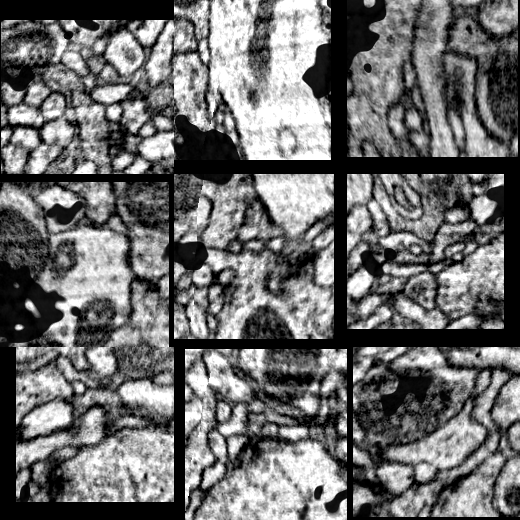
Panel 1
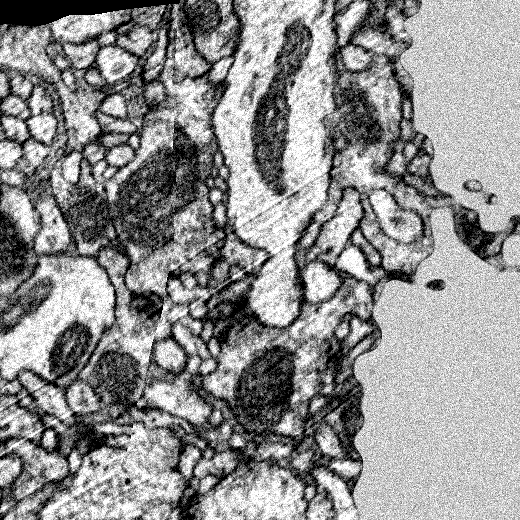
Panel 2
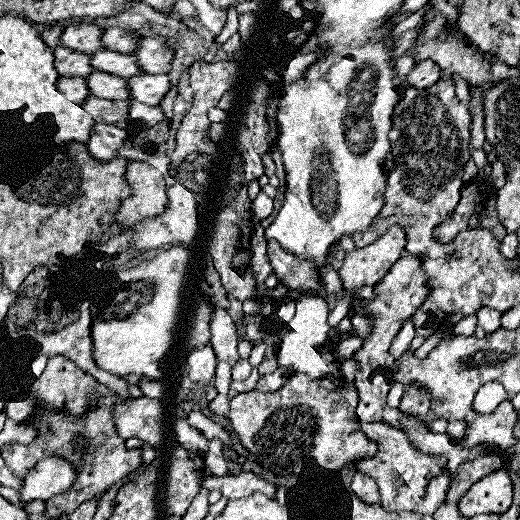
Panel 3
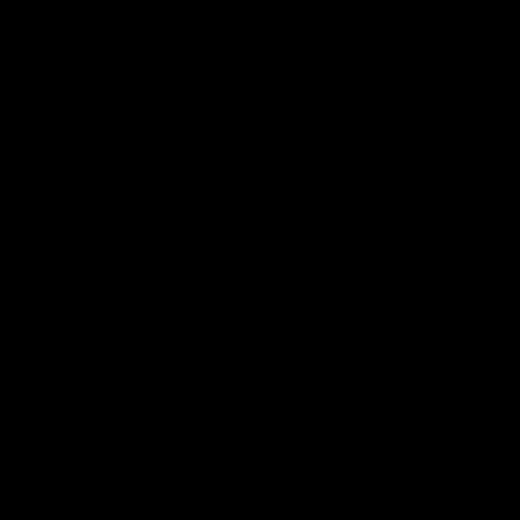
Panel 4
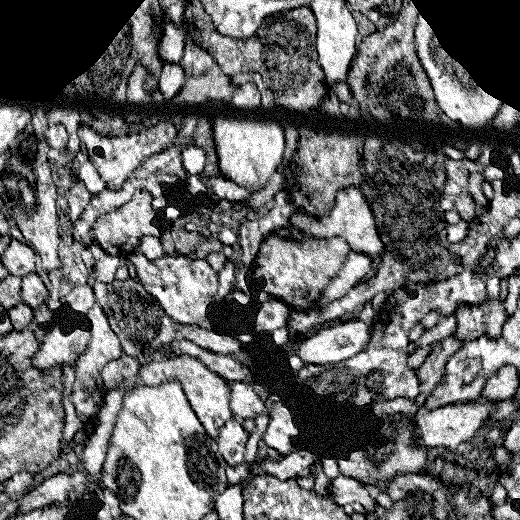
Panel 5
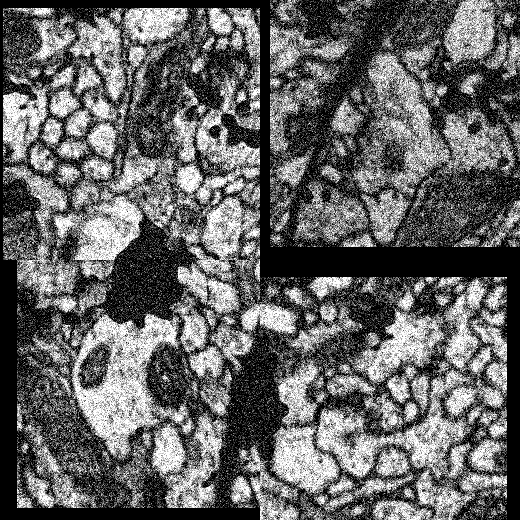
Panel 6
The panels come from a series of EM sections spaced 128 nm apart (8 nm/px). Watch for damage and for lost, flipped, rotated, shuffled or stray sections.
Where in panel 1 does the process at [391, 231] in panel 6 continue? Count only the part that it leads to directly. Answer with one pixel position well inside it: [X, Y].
[360, 181]

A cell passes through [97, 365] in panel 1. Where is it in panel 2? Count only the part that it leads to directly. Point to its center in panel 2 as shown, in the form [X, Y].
[84, 401]

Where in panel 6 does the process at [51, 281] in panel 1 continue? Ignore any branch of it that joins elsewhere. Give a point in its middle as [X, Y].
[130, 366]

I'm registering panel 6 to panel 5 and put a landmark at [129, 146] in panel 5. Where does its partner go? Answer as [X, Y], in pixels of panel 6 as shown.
[279, 52]

